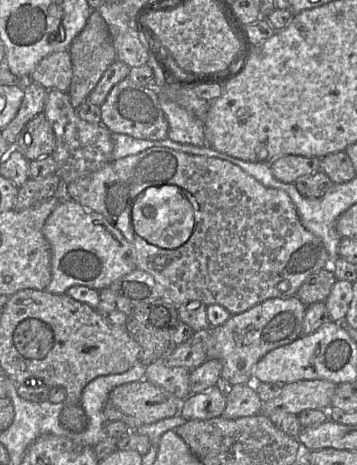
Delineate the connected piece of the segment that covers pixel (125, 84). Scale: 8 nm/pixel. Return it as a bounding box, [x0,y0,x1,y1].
[100,77,168,140]

